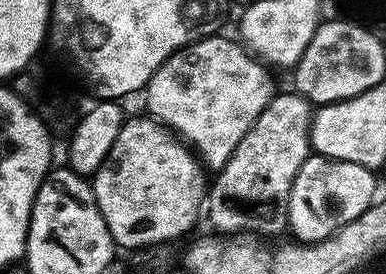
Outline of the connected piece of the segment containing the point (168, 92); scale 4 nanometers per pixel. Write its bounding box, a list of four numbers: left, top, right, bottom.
[143,37,275,172]

